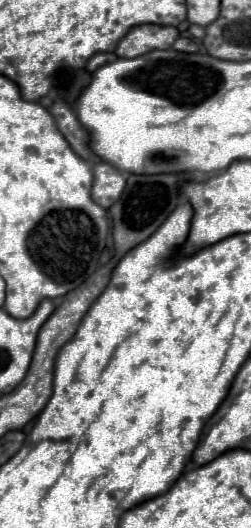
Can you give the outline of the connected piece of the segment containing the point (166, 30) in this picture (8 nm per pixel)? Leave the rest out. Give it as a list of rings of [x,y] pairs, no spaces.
[[[135,26],[117,46],[119,58],[137,58],[151,50],[167,50],[177,40],[179,32],[171,26]]]

